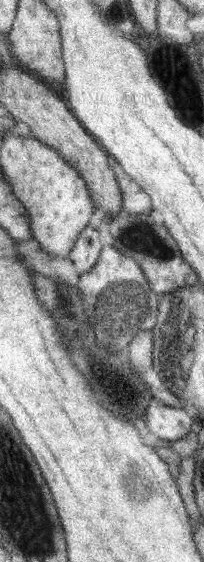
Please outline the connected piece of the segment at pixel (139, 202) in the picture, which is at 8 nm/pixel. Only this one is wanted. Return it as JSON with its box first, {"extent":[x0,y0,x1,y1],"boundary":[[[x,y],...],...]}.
{"extent":[109,157,153,215],"boundary":[[[115,157],[109,163],[117,173],[121,191],[125,193],[125,209],[123,211],[129,215],[149,215],[149,211],[153,209],[153,197],[139,183],[133,181],[133,177],[123,169],[123,165]]]}

